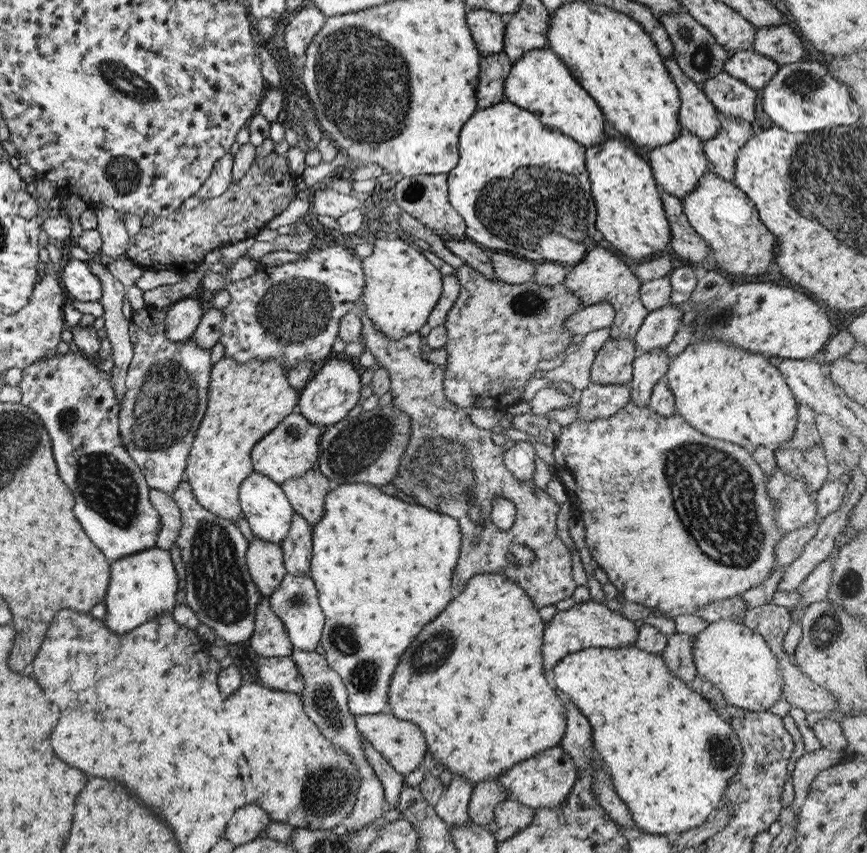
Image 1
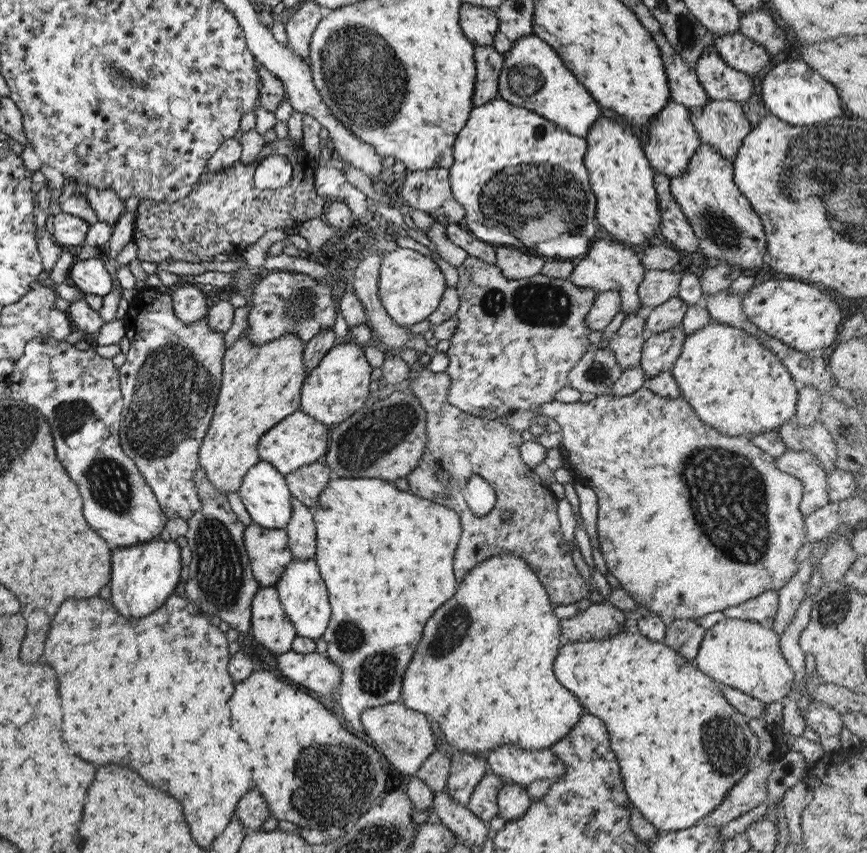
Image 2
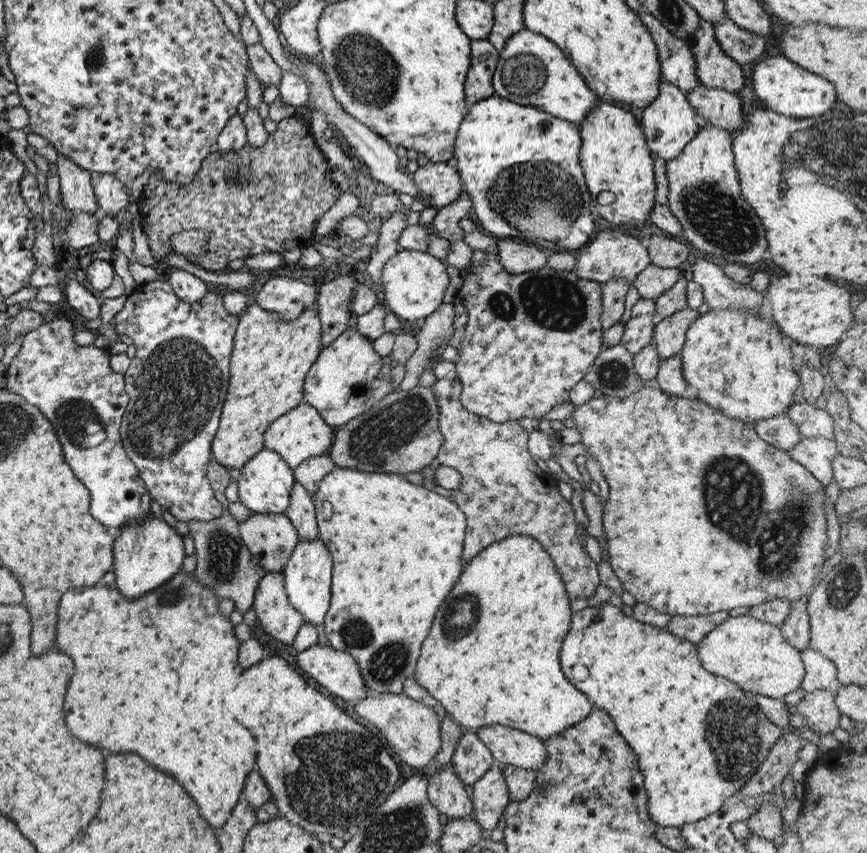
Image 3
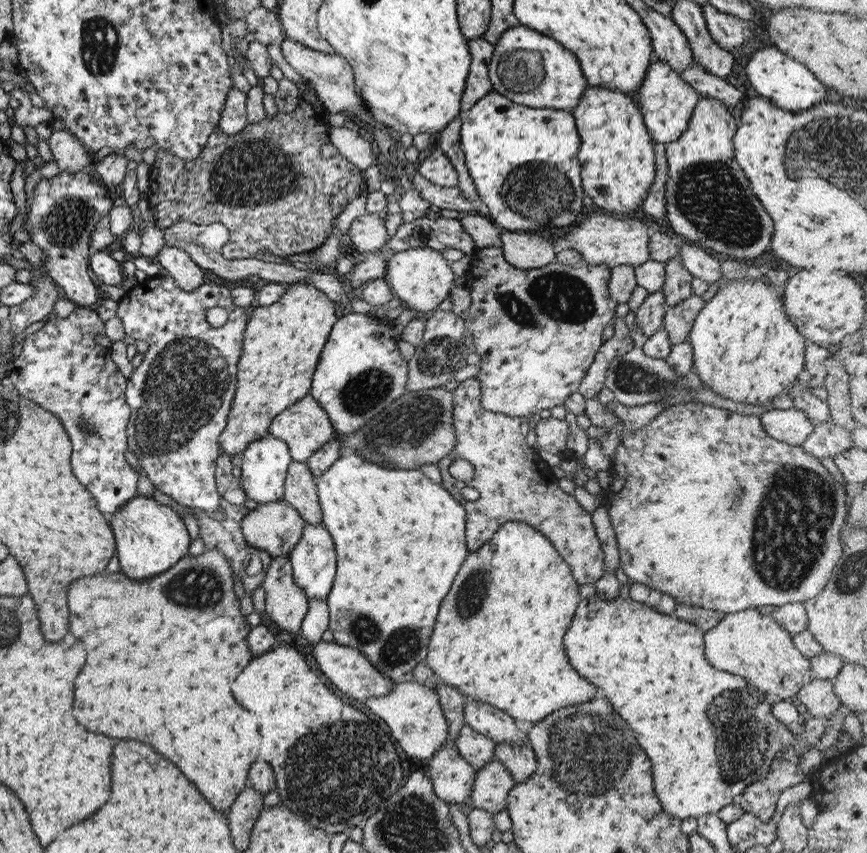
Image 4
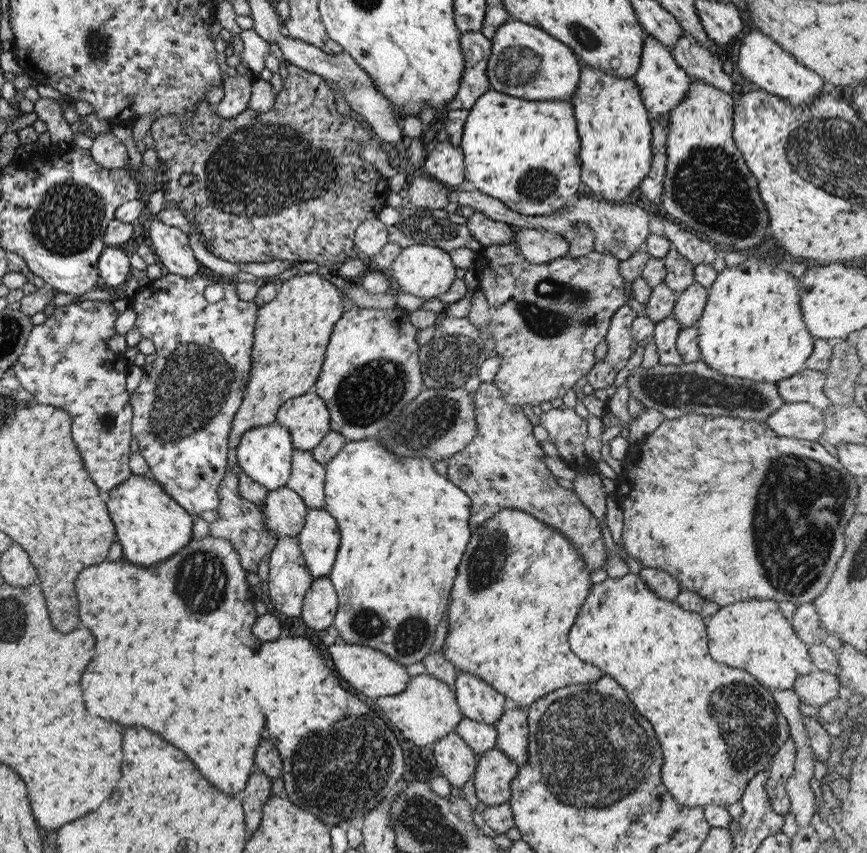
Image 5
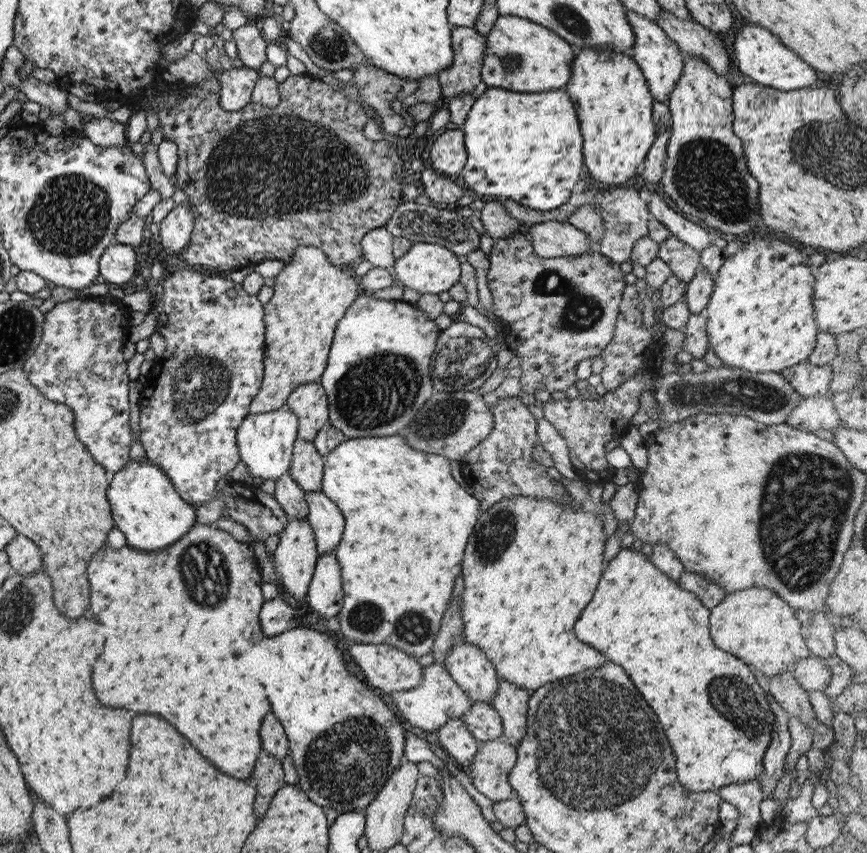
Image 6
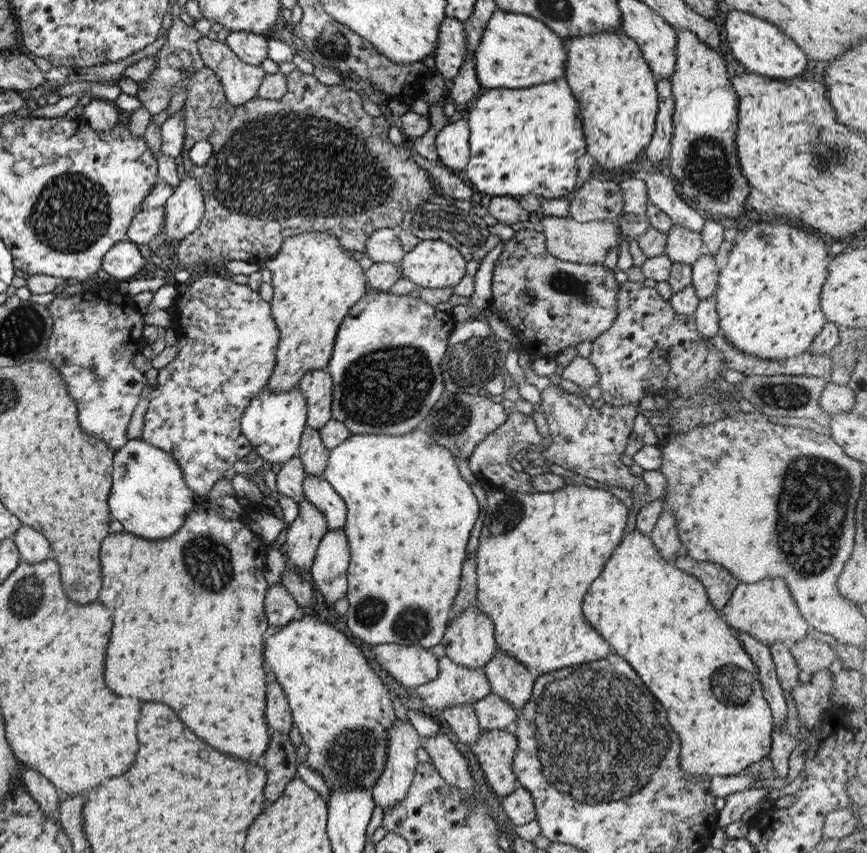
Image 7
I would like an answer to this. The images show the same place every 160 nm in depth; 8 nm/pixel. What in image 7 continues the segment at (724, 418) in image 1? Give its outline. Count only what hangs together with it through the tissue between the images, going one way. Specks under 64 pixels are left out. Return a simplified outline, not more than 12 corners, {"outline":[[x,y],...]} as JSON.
{"outline":[[791,222],[742,231],[719,333],[784,359],[825,324],[827,246]]}

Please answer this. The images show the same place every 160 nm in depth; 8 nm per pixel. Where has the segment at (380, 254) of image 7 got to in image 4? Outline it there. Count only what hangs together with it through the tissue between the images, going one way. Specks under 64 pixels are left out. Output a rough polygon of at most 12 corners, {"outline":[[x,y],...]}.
{"outline":[[380,215],[355,218],[348,229],[359,252],[385,248]]}

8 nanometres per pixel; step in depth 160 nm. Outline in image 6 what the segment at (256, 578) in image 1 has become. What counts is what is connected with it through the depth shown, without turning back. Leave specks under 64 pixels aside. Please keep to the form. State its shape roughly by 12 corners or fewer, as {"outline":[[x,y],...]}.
{"outline":[[288,472],[274,480],[272,497],[289,520],[305,519],[304,493]]}

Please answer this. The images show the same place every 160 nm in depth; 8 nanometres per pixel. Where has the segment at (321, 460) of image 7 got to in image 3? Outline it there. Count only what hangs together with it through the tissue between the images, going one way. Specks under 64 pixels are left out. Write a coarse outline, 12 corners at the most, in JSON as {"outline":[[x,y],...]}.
{"outline":[[294,480],[284,515],[299,540],[315,540],[311,494]]}

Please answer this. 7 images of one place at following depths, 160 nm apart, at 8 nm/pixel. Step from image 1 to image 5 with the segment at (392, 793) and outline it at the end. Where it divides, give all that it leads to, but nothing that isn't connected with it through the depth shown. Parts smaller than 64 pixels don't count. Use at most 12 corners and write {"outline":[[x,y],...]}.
{"outline":[[429,460],[325,464],[347,644],[427,656],[470,537]]}

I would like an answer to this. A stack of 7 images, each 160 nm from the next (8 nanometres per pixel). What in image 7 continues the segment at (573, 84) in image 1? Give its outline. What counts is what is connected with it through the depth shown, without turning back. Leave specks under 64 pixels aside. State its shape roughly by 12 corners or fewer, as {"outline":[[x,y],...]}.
{"outline":[[495,9],[475,47],[485,88],[563,74],[563,42],[538,20]]}

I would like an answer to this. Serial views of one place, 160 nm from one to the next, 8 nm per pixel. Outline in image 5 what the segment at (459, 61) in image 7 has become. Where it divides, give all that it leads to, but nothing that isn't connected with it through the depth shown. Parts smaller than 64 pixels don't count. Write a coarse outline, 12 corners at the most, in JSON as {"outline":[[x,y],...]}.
{"outline":[[459,33],[464,65],[446,108],[469,112],[490,89],[485,69],[491,41]]}

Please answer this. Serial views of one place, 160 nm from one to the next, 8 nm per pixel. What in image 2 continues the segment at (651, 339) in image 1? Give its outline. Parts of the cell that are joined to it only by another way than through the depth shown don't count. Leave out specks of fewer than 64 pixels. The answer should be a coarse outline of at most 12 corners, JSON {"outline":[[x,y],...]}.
{"outline":[[678,296],[647,309],[645,337],[679,326],[687,304]]}

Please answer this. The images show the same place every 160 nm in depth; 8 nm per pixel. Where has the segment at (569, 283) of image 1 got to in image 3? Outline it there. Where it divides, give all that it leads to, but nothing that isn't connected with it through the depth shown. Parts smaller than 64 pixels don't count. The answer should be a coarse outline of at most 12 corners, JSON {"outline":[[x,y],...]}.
{"outline":[[597,229],[573,253],[573,271],[598,284],[631,285],[650,264],[646,248],[619,229]]}

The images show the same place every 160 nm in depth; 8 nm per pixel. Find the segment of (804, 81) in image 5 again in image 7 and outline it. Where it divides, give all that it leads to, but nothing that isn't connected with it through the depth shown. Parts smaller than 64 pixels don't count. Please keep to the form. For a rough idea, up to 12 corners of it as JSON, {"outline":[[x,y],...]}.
{"outline":[[735,9],[735,60],[770,79],[799,78],[805,54],[777,26]]}

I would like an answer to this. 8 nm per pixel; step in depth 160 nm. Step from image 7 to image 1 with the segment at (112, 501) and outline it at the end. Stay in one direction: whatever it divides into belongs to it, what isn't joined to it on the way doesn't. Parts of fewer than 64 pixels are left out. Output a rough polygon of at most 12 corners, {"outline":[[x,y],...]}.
{"outline":[[157,548],[110,564],[104,625],[171,613],[179,580]]}

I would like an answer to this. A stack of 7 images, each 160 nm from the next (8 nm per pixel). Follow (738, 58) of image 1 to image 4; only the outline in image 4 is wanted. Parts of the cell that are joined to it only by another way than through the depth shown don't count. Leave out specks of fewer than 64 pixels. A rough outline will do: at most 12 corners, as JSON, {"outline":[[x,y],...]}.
{"outline":[[700,9],[710,37],[727,51],[755,28],[749,20]]}

